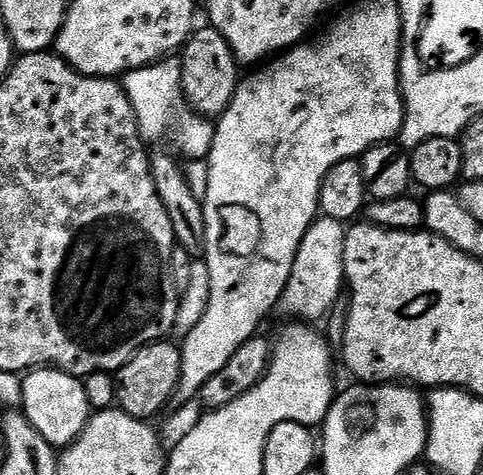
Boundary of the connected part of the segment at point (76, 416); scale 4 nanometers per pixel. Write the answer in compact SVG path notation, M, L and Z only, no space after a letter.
M46 367L28 371L22 381L23 415L52 448L68 448L83 433L83 428L93 415L93 409L85 398L82 379L59 372L56 368Z

